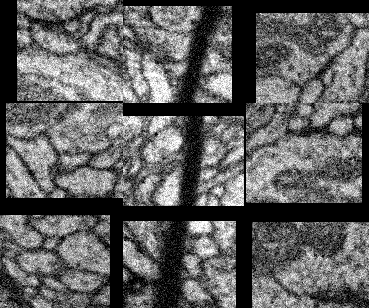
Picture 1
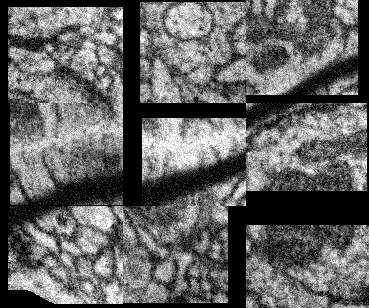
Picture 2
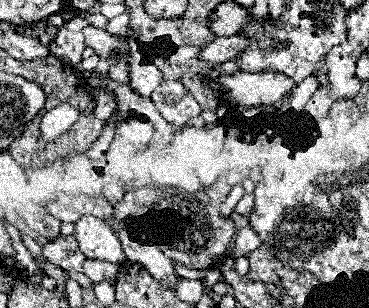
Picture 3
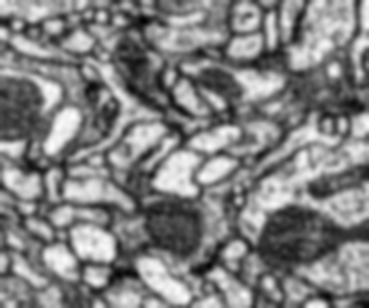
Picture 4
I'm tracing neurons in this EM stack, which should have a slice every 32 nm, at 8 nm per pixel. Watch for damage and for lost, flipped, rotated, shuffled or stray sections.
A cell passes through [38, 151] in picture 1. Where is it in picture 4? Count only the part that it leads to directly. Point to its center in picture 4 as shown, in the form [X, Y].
[28, 186]

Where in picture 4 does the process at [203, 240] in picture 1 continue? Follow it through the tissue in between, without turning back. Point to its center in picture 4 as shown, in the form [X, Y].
[237, 249]

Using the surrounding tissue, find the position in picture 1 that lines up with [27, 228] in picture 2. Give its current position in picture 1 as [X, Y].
[14, 271]

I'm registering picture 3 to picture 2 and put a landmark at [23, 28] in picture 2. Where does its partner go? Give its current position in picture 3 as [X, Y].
[10, 12]

